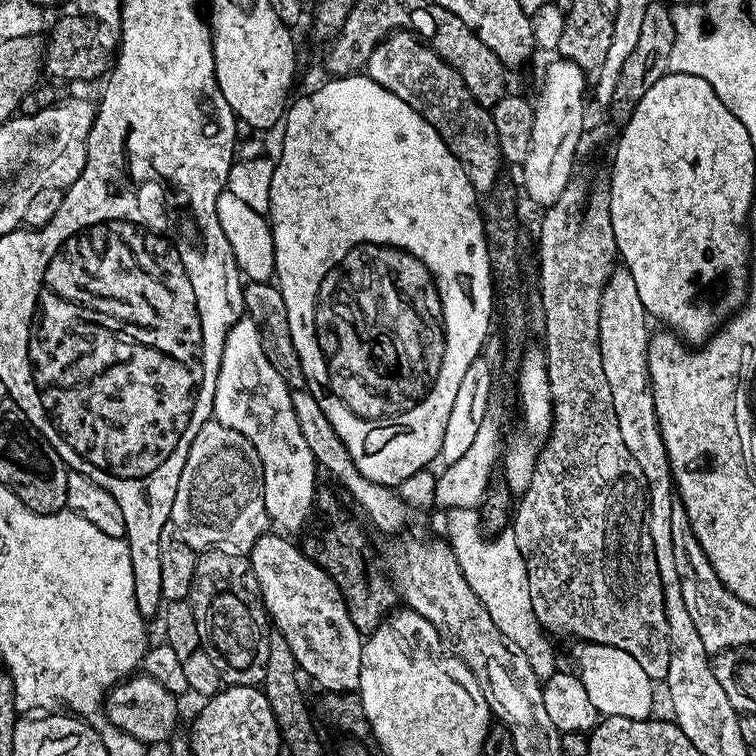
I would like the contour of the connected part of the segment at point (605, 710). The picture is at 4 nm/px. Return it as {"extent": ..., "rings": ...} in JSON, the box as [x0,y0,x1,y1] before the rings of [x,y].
{"extent":[576,644,654,720],"rings":[[[605,644],[579,645],[576,652],[576,664],[582,686],[586,686],[586,694],[590,702],[595,706],[601,717],[621,716],[622,718],[634,718],[646,720],[653,715],[652,712],[652,688],[654,682],[642,670],[637,658],[626,652],[618,650],[614,646]]]}

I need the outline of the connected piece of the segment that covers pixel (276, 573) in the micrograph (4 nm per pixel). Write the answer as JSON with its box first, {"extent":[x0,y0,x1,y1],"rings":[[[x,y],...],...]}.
{"extent":[250,534,364,692],"rings":[[[266,534],[254,542],[250,553],[254,578],[258,578],[260,597],[264,599],[264,609],[267,610],[275,631],[281,632],[288,639],[290,650],[294,654],[299,671],[305,677],[309,676],[316,684],[321,684],[327,692],[355,692],[360,686],[360,663],[364,640],[356,631],[354,622],[350,622],[350,614],[346,610],[346,602],[327,572],[323,572],[315,560],[306,555],[299,547],[291,544],[284,534],[272,536]]]}

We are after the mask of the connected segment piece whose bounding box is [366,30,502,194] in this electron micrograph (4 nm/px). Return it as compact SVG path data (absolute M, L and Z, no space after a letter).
M408 30L392 32L385 40L376 45L374 54L370 54L366 65L366 74L378 86L390 90L390 94L398 94L406 106L410 106L446 142L446 146L458 158L462 170L466 170L466 178L470 178L470 186L478 194L487 194L502 176L500 164L500 143L494 130L492 113L484 108L466 90L460 75L452 65L440 58L419 36Z

